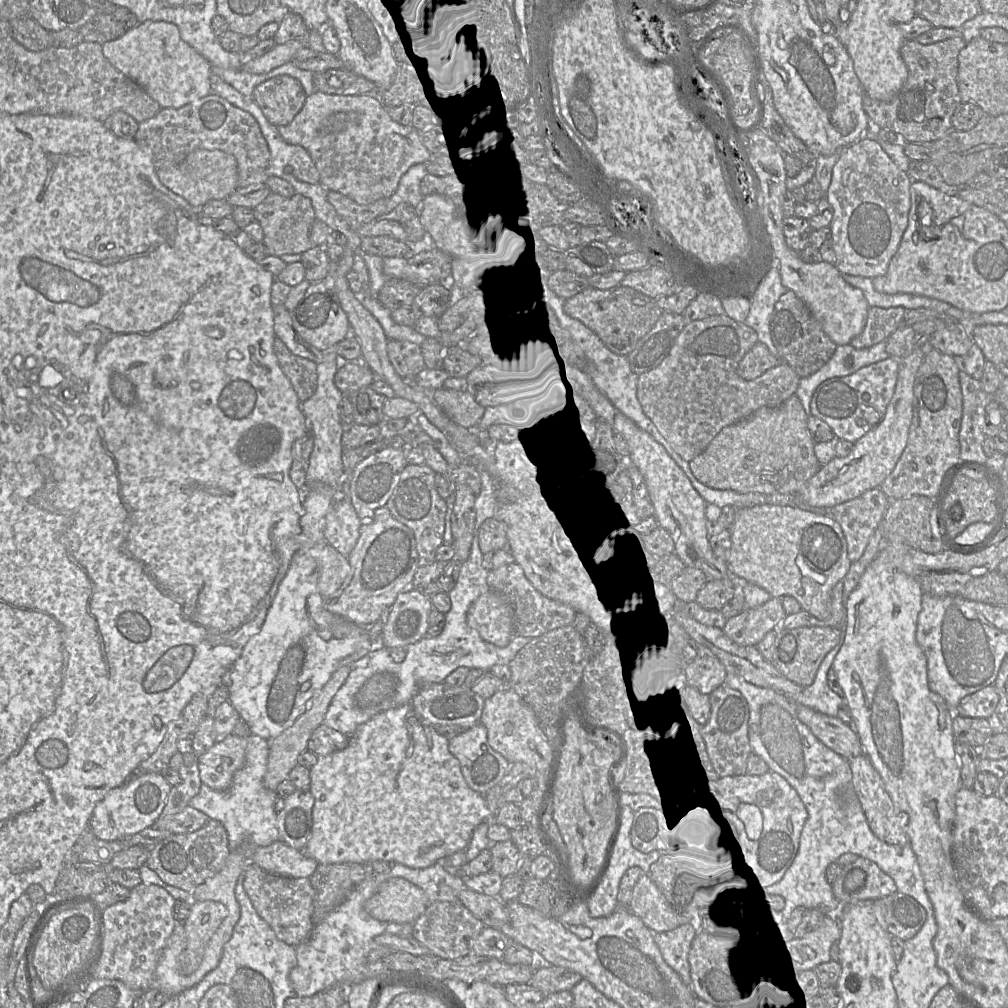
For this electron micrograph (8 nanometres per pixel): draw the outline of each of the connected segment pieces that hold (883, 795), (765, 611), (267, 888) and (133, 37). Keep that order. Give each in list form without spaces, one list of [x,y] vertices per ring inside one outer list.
[[[861,754],[847,760],[852,773],[853,787],[871,831],[877,838],[890,845],[903,846],[909,843],[906,832],[908,814],[895,807],[880,775],[873,767],[869,758],[865,754]]]
[[[771,597],[755,608],[745,608],[727,619],[722,628],[725,635],[742,646],[757,646],[764,636],[778,628],[786,616],[782,599]]]
[[[250,863],[245,870],[244,888],[259,916],[270,925],[281,941],[296,947],[309,938],[314,928],[312,914],[315,897],[310,878],[278,875]]]
[[[139,23],[121,37],[101,46],[108,61],[143,88],[161,108],[181,108],[211,93],[209,62],[182,40],[178,27],[173,23]]]

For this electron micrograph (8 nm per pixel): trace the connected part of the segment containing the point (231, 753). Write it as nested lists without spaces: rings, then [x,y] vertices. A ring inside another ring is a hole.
[[[229,735],[224,740],[215,743],[198,758],[202,783],[213,790],[227,790],[234,774],[245,763],[247,745],[247,738],[236,735]]]

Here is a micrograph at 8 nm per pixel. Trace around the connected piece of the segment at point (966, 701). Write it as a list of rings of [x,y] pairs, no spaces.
[[[994,685],[986,686],[961,699],[955,715],[993,720],[999,694]]]

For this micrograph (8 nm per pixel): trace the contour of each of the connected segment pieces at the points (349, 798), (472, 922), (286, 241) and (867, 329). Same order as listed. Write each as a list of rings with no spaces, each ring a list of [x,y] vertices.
[[[412,703],[388,709],[360,725],[349,738],[349,744],[346,748],[326,756],[318,756],[317,763],[310,768],[310,778],[310,792],[314,796],[315,803],[312,810],[311,835],[303,851],[309,857],[314,858],[318,864],[364,864],[368,861],[384,860],[390,863],[400,863],[412,868],[425,868],[446,856],[466,850],[475,829],[481,823],[488,820],[485,796],[472,790],[466,783],[459,761],[449,751],[449,740],[440,735],[435,730],[434,725],[422,719],[415,712]]]
[[[436,901],[413,923],[413,937],[426,946],[430,954],[443,959],[458,959],[469,955],[469,940],[486,926],[459,902]]]
[[[271,192],[254,210],[256,220],[263,229],[264,245],[268,248],[268,254],[282,256],[286,254],[302,254],[313,248],[310,240],[310,230],[316,220],[311,199],[295,193],[292,197],[284,197]]]
[[[869,307],[863,331],[850,344],[856,349],[864,349],[887,341],[892,333],[903,326],[905,312],[903,307]]]

